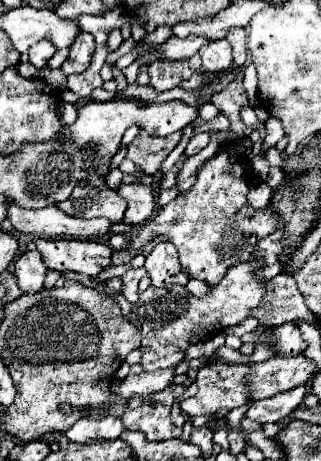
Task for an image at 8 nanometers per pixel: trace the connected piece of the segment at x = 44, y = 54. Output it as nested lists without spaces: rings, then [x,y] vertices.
[[[41,40],[37,44],[33,44],[29,48],[29,62],[35,66],[35,68],[45,68],[47,66],[47,60],[55,54],[55,46],[49,42],[49,40]]]

